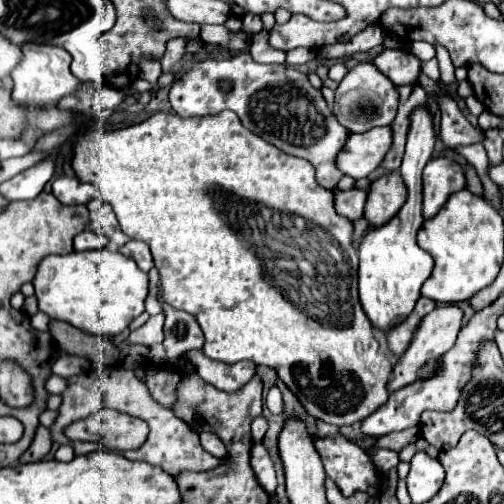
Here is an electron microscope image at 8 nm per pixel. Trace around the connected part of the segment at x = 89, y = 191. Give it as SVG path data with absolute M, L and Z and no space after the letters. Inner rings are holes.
M56 177L52 183L54 197L64 205L78 205L78 203L90 203L98 189L94 185L82 185L76 177Z

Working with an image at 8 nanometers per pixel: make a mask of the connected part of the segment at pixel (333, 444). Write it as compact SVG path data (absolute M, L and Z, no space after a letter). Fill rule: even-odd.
M344 435L316 439L318 453L324 461L326 475L334 479L340 491L348 497L354 491L370 491L380 485L380 475L368 459L366 451L348 441Z

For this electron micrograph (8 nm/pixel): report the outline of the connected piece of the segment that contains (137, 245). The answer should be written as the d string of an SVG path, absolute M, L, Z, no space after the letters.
M128 241L126 245L120 247L120 253L126 255L126 257L132 257L142 271L150 271L152 265L154 265L150 247L146 243L142 243L142 241Z

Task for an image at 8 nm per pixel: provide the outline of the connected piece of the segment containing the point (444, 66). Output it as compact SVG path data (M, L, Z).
M434 45L434 47L436 47L436 55L440 59L440 79L444 83L454 83L454 79L456 79L454 77L454 65L452 65L452 59L450 59L446 47L442 47L442 45Z

